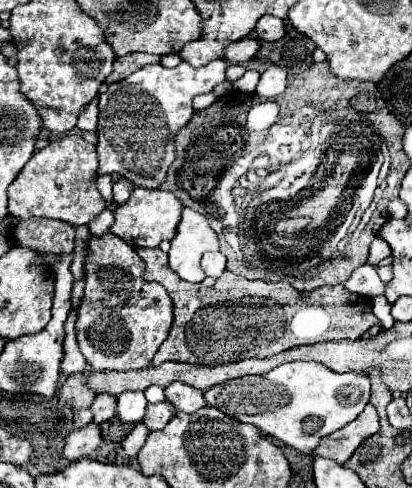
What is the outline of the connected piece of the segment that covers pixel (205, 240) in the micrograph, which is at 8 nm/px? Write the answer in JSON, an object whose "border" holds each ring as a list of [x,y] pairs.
{"border":[[[184,208],[182,222],[176,230],[170,248],[170,268],[191,283],[200,283],[206,276],[200,267],[202,255],[208,250],[218,250],[218,236],[210,228],[206,216]]]}

